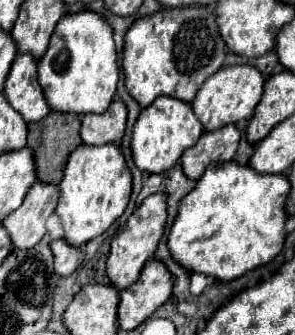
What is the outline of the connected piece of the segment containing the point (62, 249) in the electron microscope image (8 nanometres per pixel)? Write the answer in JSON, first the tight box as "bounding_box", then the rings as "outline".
{"bounding_box":[50,239,84,277],"outline":[[[64,239],[52,241],[50,249],[54,253],[54,271],[60,277],[72,275],[84,261],[84,251],[80,247],[68,245]]]}

